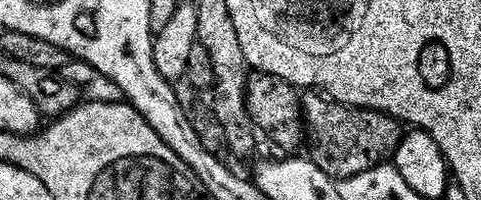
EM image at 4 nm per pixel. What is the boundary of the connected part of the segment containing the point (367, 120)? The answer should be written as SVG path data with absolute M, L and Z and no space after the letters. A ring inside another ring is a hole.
M318 91L303 92L301 107L308 149L310 145L309 160L314 161L320 171L339 182L375 169L378 165L387 164L400 147L404 136L403 122L395 117L378 113L374 109L351 109L339 101L331 101Z

